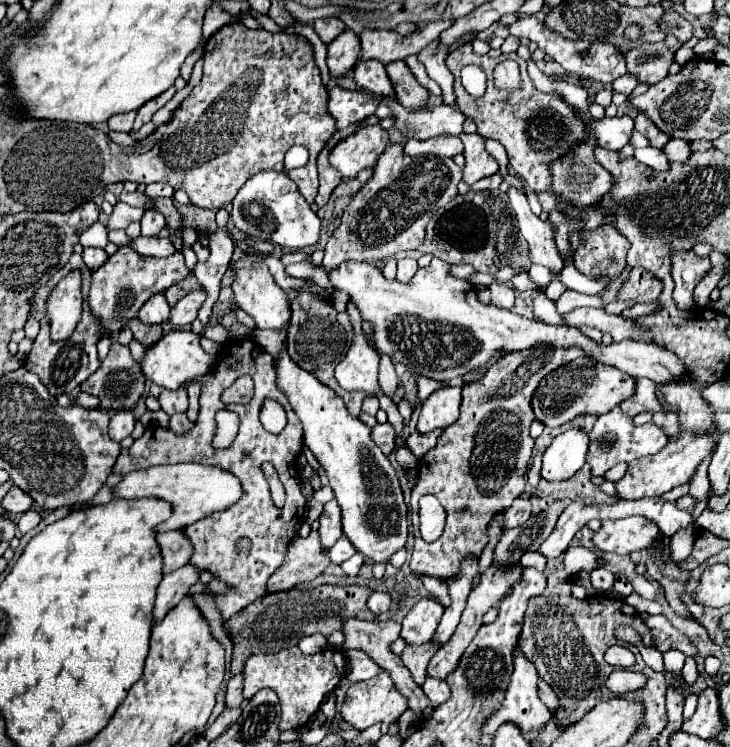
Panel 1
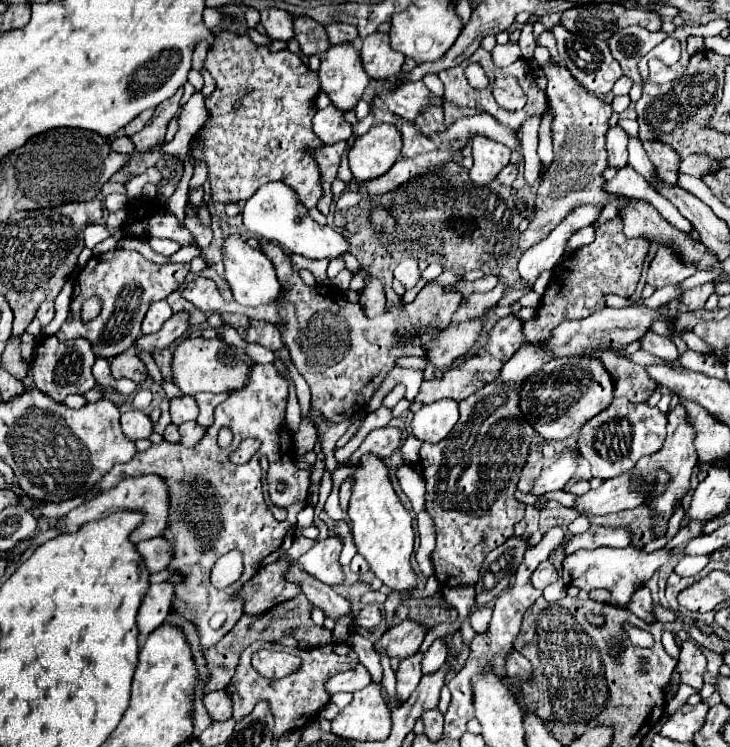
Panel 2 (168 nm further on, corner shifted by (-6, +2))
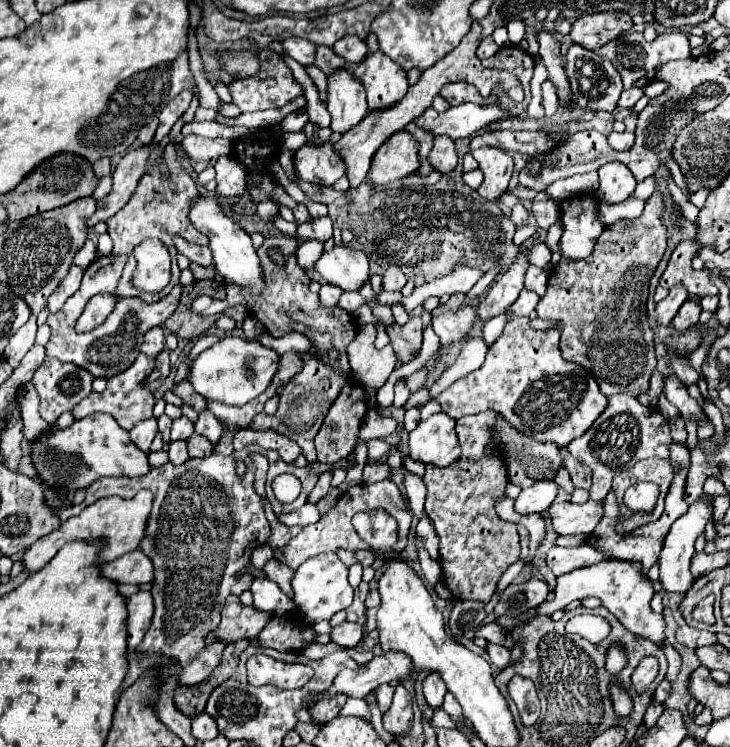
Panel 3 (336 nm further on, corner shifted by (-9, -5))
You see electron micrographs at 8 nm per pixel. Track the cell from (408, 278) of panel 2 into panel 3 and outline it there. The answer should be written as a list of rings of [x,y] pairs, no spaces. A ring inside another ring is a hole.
[[[388,268],[384,274],[384,280],[382,280],[384,290],[402,290],[406,282],[408,282],[406,274],[400,272],[398,268]]]

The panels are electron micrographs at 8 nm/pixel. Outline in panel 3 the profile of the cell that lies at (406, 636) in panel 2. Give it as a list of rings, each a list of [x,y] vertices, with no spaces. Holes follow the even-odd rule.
[[[390,650],[390,652],[384,652],[384,654],[380,654],[380,656],[374,656],[374,658],[372,658],[368,664],[364,664],[360,670],[342,670],[342,672],[336,676],[334,684],[330,686],[330,690],[328,690],[326,694],[320,694],[318,698],[334,696],[334,694],[338,694],[338,692],[344,692],[344,694],[348,694],[348,696],[352,696],[352,698],[364,698],[368,692],[372,692],[372,690],[378,688],[380,684],[386,684],[386,682],[392,682],[392,680],[406,680],[410,674],[412,674],[412,670],[410,670],[410,658],[406,658],[406,654],[402,654],[402,652]]]

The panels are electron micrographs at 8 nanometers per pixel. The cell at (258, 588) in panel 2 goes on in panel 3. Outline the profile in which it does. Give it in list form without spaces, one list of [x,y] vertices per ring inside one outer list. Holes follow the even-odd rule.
[[[238,596],[226,598],[222,610],[222,622],[210,638],[222,638],[224,642],[232,642],[238,638],[256,638],[266,624],[272,620],[274,612],[258,610],[256,606],[246,606],[240,602]]]

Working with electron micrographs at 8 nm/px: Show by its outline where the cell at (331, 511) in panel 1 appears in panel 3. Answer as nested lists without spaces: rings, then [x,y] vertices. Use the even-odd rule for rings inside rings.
[[[334,552],[318,554],[300,564],[292,578],[292,588],[294,588],[294,602],[300,606],[306,624],[330,620],[332,614],[336,614],[338,610],[346,610],[352,604],[354,596],[354,590],[348,584],[348,568],[338,560]]]

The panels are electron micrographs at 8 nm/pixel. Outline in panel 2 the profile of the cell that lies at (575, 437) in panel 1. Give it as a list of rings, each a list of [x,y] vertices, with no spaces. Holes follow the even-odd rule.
[[[565,449],[559,455],[559,459],[551,467],[545,467],[543,473],[535,479],[531,493],[535,497],[539,497],[539,495],[545,495],[549,491],[563,489],[567,485],[567,481],[573,477],[575,469],[577,469],[577,451]]]

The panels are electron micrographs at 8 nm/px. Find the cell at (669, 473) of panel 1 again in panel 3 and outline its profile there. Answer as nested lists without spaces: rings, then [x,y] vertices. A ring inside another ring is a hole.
[[[554,502],[548,508],[548,516],[558,534],[592,534],[604,516],[604,502]]]

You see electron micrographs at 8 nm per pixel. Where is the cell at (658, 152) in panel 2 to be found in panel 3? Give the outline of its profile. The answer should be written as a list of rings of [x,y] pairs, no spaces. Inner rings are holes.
[[[654,192],[644,206],[644,212],[638,218],[618,220],[608,226],[596,242],[594,252],[584,260],[560,260],[560,264],[550,272],[548,290],[540,298],[536,312],[542,320],[558,320],[560,332],[560,352],[568,362],[580,364],[590,374],[594,374],[596,382],[604,396],[610,394],[642,394],[650,388],[650,376],[656,368],[654,356],[654,332],[646,318],[646,298],[648,298],[648,282],[654,274],[664,250],[666,250],[666,234],[668,228],[664,224],[664,198],[660,192]]]

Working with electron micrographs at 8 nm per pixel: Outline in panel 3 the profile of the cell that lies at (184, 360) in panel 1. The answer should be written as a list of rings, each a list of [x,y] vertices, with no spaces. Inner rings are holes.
[[[226,336],[212,348],[196,356],[190,384],[206,400],[218,400],[230,406],[244,406],[246,402],[254,400],[268,388],[276,368],[278,368],[276,350],[266,348],[260,342],[248,342],[240,336]]]

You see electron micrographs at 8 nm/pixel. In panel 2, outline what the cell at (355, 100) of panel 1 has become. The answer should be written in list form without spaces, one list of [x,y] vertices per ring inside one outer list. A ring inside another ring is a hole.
[[[325,107],[313,117],[313,133],[323,145],[335,145],[339,141],[347,141],[351,137],[351,125],[343,121],[343,111],[335,107]]]

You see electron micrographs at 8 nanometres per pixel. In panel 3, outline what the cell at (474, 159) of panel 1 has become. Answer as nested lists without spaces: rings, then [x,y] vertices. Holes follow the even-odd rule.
[[[478,148],[472,152],[472,156],[478,160],[480,170],[484,172],[484,182],[480,184],[478,194],[488,200],[496,200],[508,188],[514,168],[512,156],[500,148]]]

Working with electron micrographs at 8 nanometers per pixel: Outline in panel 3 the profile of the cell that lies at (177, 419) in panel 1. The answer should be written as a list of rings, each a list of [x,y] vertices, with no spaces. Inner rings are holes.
[[[192,434],[188,438],[188,452],[190,452],[190,458],[204,458],[212,452],[212,442],[200,434]]]

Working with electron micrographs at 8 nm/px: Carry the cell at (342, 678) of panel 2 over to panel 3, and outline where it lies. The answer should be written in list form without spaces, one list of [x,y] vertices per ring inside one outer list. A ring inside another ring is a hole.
[[[334,694],[334,698],[322,698],[322,700],[318,700],[318,702],[310,708],[310,714],[312,714],[318,722],[326,724],[326,722],[330,722],[332,718],[338,716],[338,712],[340,712],[340,708],[346,704],[346,700],[348,700],[348,694]]]

